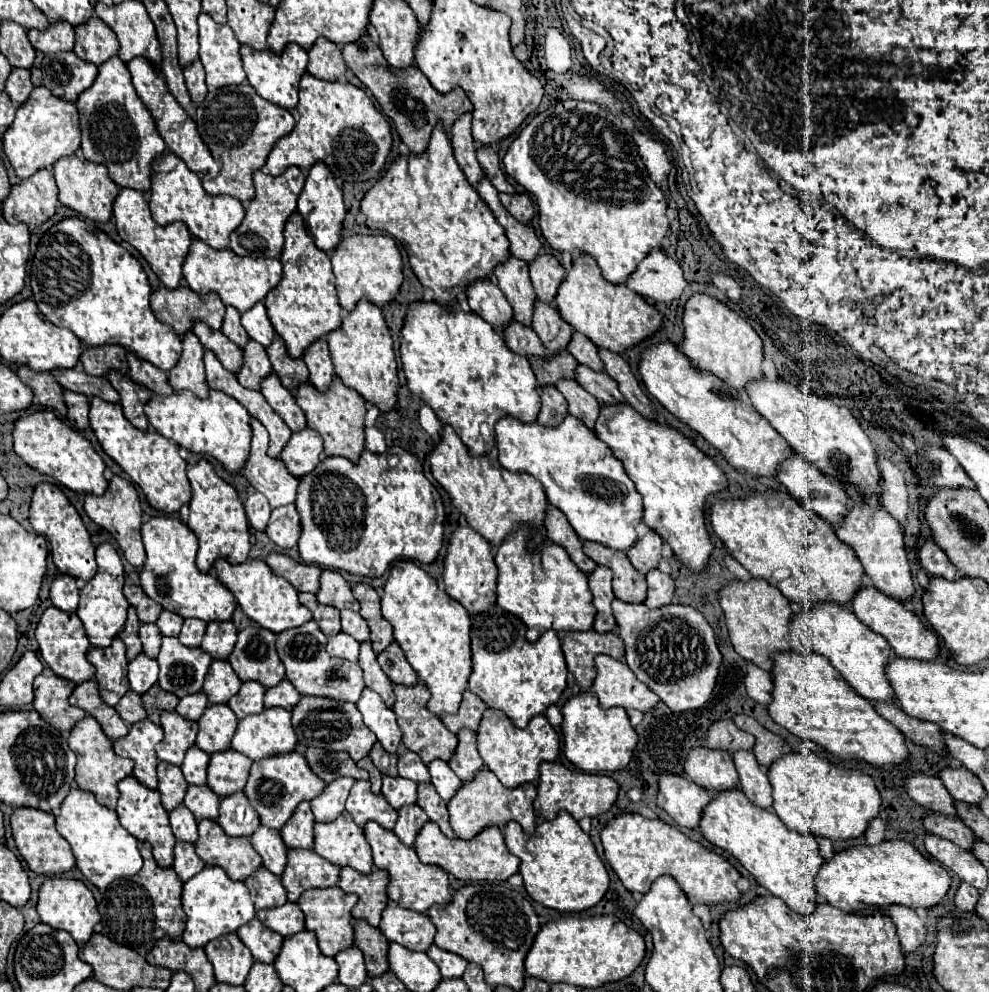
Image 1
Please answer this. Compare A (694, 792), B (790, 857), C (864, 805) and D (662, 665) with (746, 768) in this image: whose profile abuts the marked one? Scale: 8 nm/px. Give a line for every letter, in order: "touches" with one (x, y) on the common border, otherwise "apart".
A: apart
B: touches (752, 801)
C: touches (766, 775)
D: apart

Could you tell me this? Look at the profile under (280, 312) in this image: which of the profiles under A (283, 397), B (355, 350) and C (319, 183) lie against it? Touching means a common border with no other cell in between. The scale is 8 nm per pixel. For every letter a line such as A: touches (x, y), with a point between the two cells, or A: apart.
A: apart
B: touches (337, 327)
C: touches (309, 233)

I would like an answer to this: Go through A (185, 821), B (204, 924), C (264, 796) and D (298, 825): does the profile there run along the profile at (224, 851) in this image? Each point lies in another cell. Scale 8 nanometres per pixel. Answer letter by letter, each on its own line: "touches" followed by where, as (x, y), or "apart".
A: touches (197, 832)
B: touches (225, 872)
C: apart
D: apart

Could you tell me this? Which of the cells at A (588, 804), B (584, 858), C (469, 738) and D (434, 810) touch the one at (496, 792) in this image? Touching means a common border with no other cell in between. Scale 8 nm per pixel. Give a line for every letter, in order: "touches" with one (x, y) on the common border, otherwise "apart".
A: touches (535, 797)
B: touches (520, 826)
C: touches (474, 775)
D: touches (449, 820)

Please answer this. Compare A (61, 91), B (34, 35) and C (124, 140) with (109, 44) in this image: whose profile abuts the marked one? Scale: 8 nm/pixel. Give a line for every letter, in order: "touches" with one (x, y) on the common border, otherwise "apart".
A: touches (83, 59)
B: touches (74, 38)
C: touches (107, 59)

